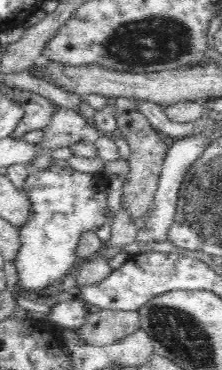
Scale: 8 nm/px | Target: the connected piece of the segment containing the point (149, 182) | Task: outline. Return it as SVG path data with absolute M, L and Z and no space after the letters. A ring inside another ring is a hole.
M119 97L116 99L115 104L117 131L124 135L131 152L128 158L131 170L124 181L121 209L128 211L134 222L139 223L153 205L159 179L161 178L163 161L171 141L151 126L151 122L137 107L135 98Z

